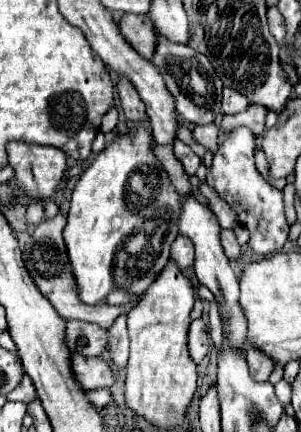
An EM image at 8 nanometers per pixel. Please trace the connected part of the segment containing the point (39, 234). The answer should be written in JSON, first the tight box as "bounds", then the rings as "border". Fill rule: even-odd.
{"bounds":[23,213,137,327],"border":[[[59,213],[55,219],[51,221],[41,221],[31,239],[25,245],[23,251],[23,259],[25,259],[25,267],[31,275],[31,279],[35,279],[35,285],[39,287],[39,291],[47,297],[47,301],[55,307],[55,311],[65,319],[79,319],[79,321],[87,321],[87,323],[95,323],[99,327],[111,327],[111,323],[115,321],[115,317],[127,309],[131,309],[131,305],[135,305],[137,299],[131,299],[127,305],[121,307],[113,307],[113,305],[87,305],[83,303],[77,295],[75,295],[75,283],[73,283],[73,273],[67,261],[67,251],[65,251],[65,243],[63,243],[63,227],[65,227],[65,217]]]}

